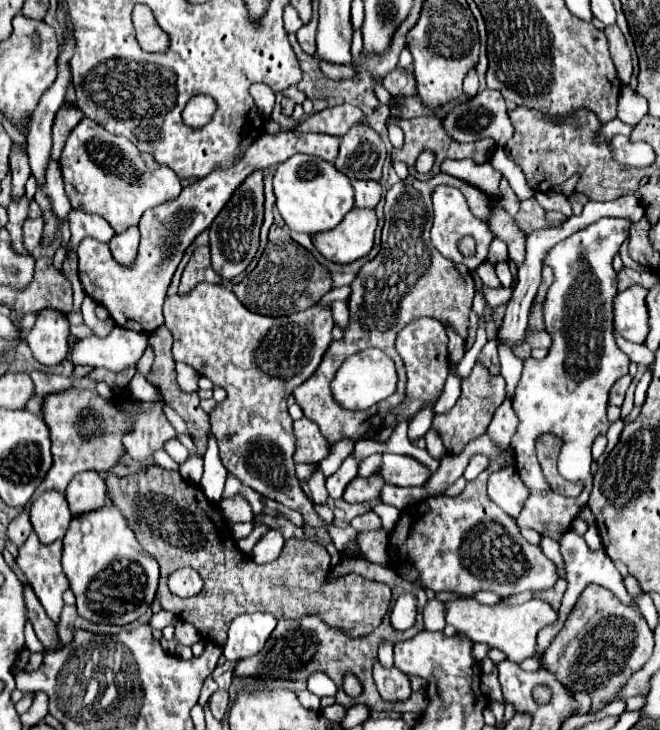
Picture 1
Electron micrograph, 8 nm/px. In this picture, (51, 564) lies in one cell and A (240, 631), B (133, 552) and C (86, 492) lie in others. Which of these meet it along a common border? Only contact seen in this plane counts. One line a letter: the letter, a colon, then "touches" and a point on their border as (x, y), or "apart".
A: apart
B: touches (61, 565)
C: apart

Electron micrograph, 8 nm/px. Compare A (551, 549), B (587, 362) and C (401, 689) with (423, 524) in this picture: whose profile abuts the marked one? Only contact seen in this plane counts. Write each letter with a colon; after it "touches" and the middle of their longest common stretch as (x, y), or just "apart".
A: touches (548, 557)
B: touches (517, 524)
C: apart

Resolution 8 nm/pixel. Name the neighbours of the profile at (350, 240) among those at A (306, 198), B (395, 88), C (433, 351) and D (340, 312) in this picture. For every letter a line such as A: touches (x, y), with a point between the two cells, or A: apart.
A: touches (337, 224)
B: apart
C: apart
D: apart

